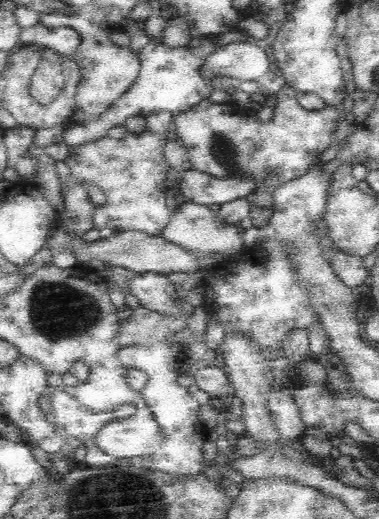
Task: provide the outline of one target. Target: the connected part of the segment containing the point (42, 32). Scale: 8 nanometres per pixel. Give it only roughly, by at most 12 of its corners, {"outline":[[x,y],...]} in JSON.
{"outline":[[40,22],[22,28],[19,41],[74,58],[81,42],[72,28]]}

